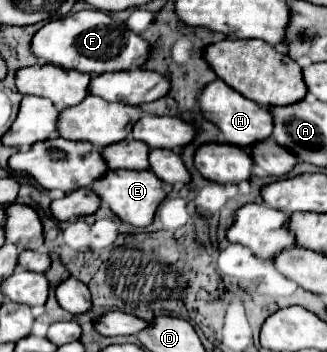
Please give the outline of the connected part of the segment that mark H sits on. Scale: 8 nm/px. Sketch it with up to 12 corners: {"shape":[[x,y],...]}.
{"shape":[[220,79],[200,91],[202,117],[226,143],[272,137],[266,107]]}

